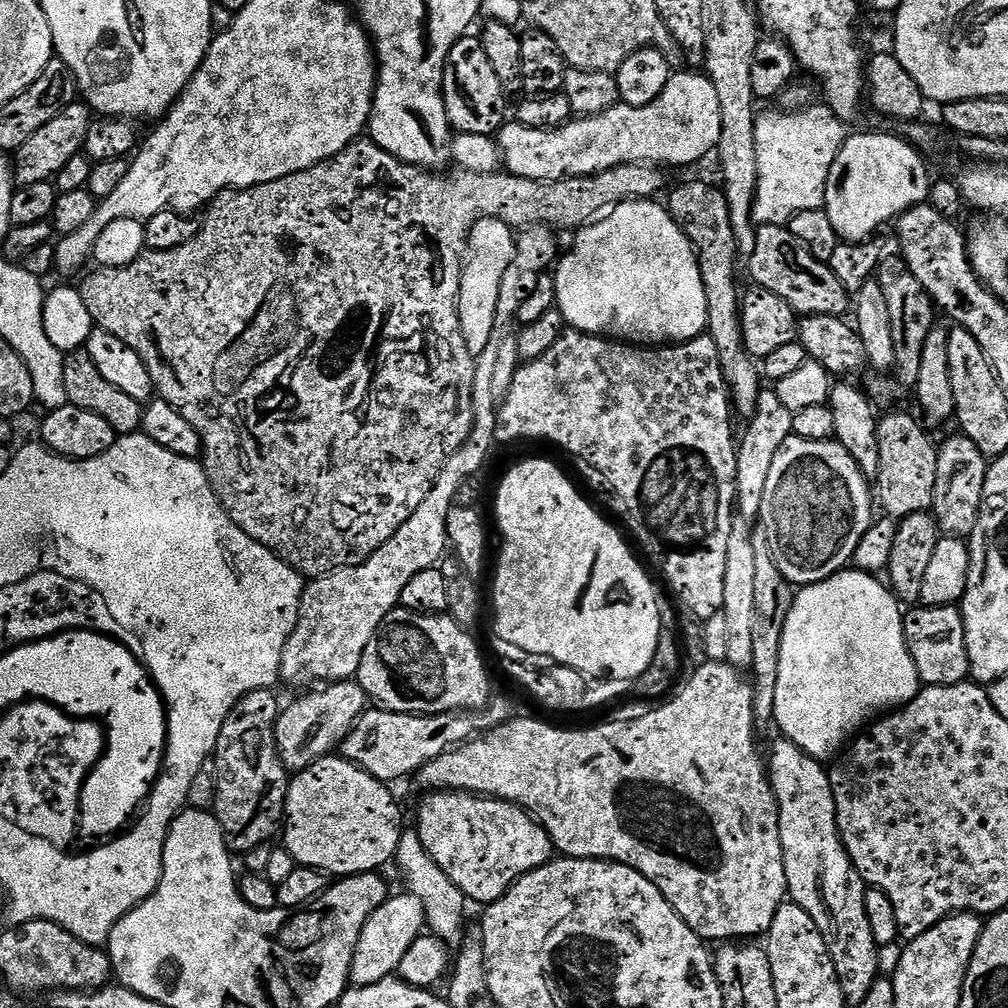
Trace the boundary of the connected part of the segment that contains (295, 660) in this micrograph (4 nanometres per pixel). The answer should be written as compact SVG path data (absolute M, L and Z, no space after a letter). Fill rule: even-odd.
M537 226L523 229L516 236L514 258L506 269L506 274L502 274L502 286L498 290L494 334L490 334L490 346L486 346L486 350L482 350L482 354L476 357L472 429L463 446L448 459L442 474L438 474L422 506L418 506L418 510L410 514L407 522L378 551L370 554L366 562L317 576L305 587L298 626L288 639L286 650L282 654L280 678L285 685L300 684L303 680L335 682L353 679L362 662L362 654L366 654L366 646L370 646L370 638L374 638L378 626L382 626L385 618L397 611L402 590L406 590L410 578L441 563L439 560L444 556L444 548L446 552L449 547L446 518L454 507L454 494L464 479L481 471L479 468L487 462L488 455L492 452L492 444L497 443L498 401L493 397L492 380L499 344L513 331L511 328L512 324L517 323L518 310L523 300L538 287L538 278L557 263L555 234L557 235L551 227Z

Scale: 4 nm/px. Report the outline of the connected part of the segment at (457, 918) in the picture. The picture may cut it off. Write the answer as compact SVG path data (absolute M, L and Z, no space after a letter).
M415 828L405 829L400 835L399 850L396 855L402 874L406 880L405 888L411 895L419 898L423 904L425 925L429 933L446 942L449 951L456 952L463 944L468 918L466 918L466 906L468 899L458 890L458 886L451 882L443 873L442 868L434 862L434 858L426 853L422 846L421 835Z

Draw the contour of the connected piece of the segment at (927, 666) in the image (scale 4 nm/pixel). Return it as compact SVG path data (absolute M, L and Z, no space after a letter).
M909 607L904 612L904 637L910 658L925 685L950 686L969 679L964 614L959 607Z

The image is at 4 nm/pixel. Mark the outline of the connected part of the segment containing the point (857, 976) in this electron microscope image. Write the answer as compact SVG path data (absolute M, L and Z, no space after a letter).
M783 738L773 742L766 764L780 811L780 837L788 896L791 903L814 918L834 962L845 1005L858 1006L866 994L870 994L870 986L874 986L881 975L882 948L870 931L870 918L866 918L864 879L852 865L840 837L829 769L794 742Z

